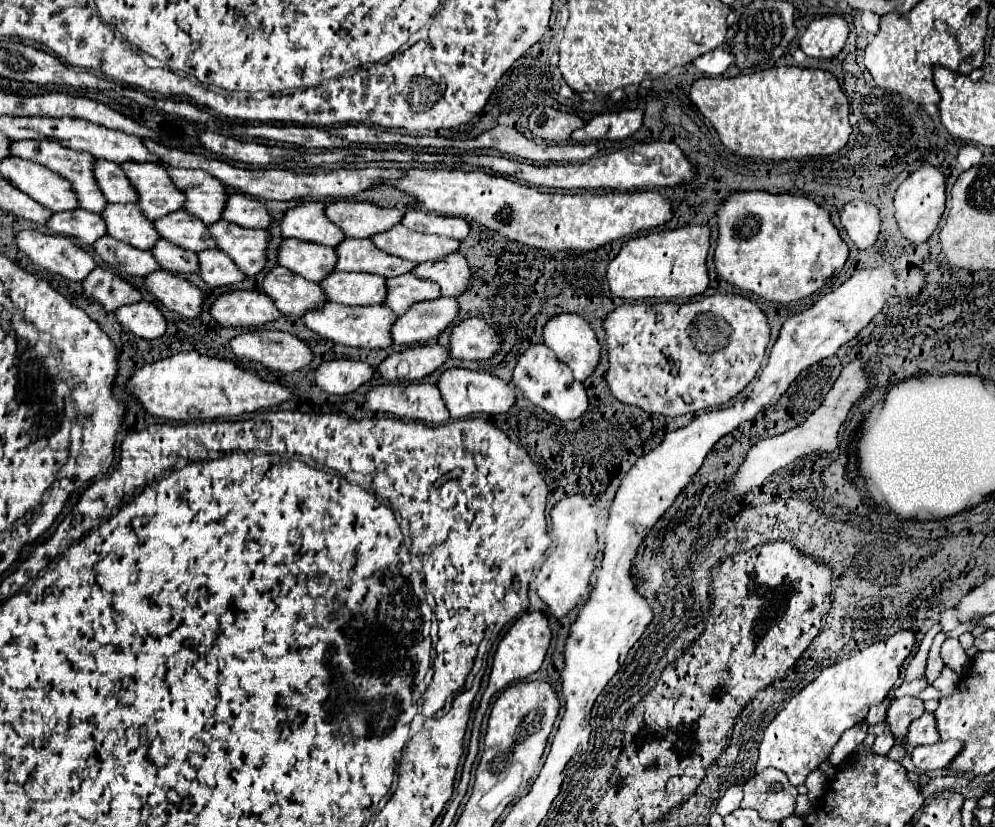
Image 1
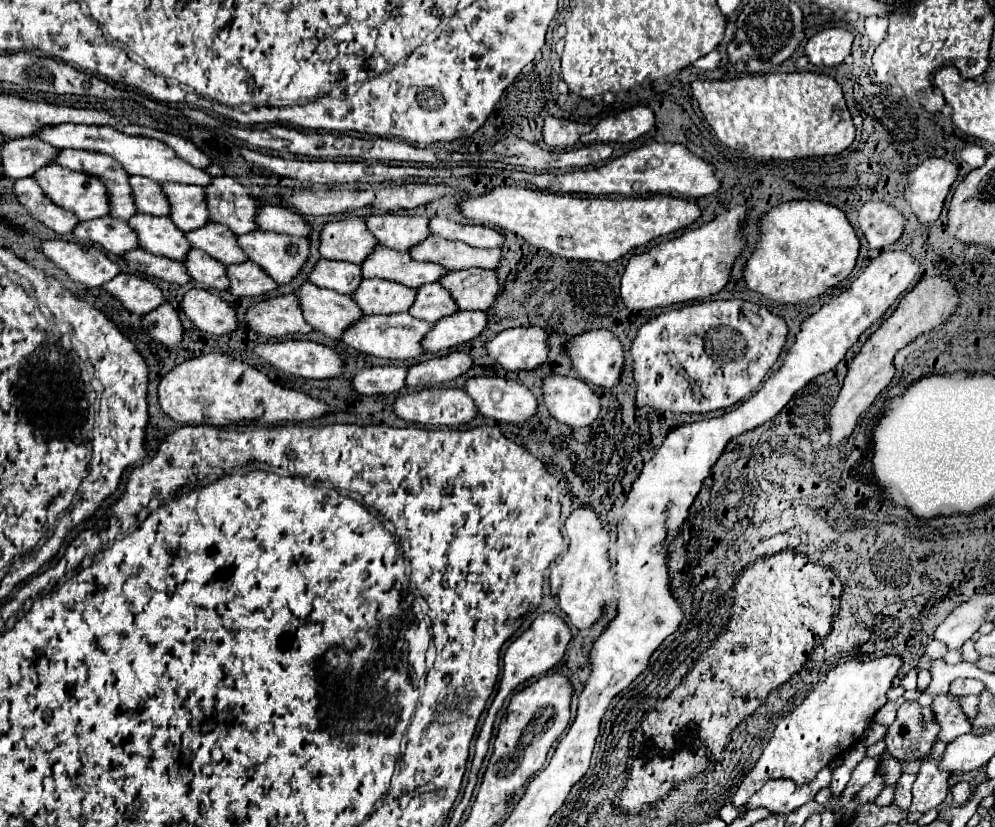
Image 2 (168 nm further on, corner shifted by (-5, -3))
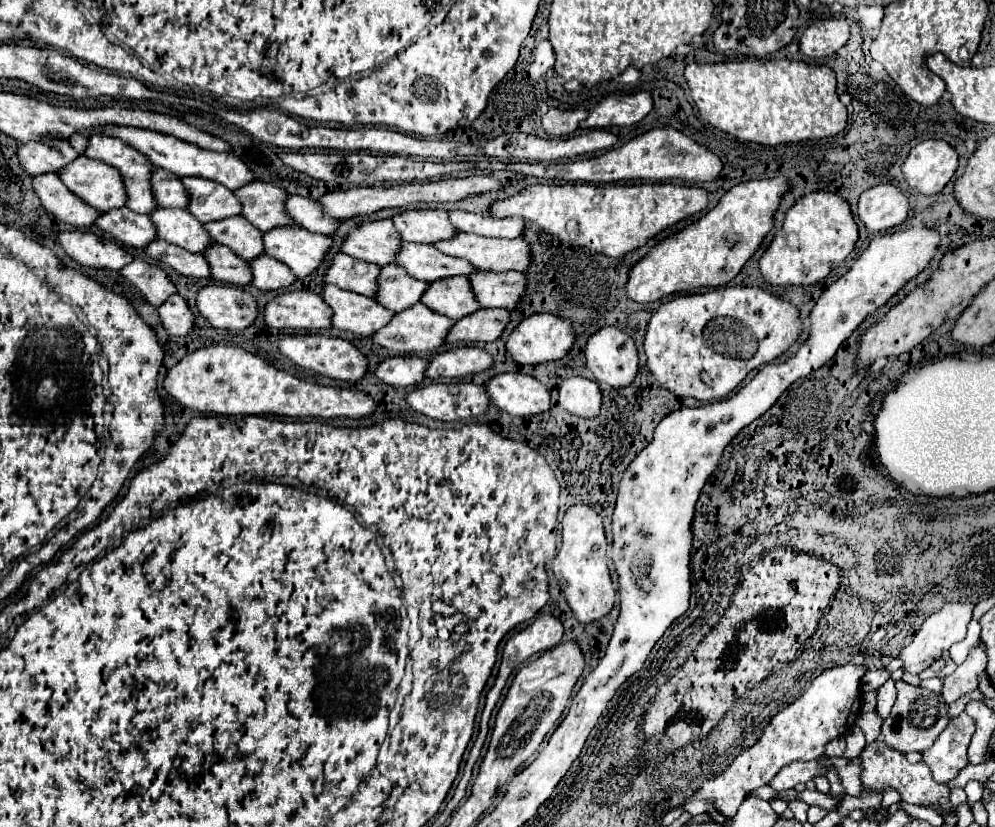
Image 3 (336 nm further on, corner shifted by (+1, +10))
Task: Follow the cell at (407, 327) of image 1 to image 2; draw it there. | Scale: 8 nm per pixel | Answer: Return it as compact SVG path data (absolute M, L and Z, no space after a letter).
M460 310L452 316L442 318L436 322L434 330L424 338L426 352L444 352L448 348L466 344L474 338L478 338L486 328L486 314L484 312L468 312Z

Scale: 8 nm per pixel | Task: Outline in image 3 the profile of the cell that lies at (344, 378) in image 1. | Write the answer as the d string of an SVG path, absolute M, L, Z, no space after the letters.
M396 355L396 357L384 359L376 367L374 375L392 387L408 387L424 379L426 365L428 365L428 359L422 359L416 355L410 355L410 357Z

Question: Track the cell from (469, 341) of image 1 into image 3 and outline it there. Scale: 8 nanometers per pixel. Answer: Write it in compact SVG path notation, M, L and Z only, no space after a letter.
M534 313L524 317L514 327L514 331L506 341L506 351L512 355L512 359L518 365L538 365L538 363L562 359L570 351L572 343L574 343L574 331L568 319L564 321L562 317L556 317L552 313Z

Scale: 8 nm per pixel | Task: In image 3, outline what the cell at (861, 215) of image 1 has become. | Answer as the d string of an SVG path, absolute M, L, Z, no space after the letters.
M876 185L860 195L858 217L874 235L904 223L906 215L908 199L894 185Z

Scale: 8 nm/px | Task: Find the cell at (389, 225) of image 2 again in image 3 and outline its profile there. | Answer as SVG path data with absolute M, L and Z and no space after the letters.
M416 209L404 211L392 217L396 231L402 241L414 243L434 243L440 239L450 239L454 227L448 221L448 213L442 209Z

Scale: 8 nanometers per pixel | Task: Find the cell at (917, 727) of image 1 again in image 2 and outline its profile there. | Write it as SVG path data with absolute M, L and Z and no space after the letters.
M942 694L932 702L932 710L936 714L936 720L940 722L940 734L938 740L946 740L952 742L956 736L968 734L972 730L972 726L968 724L966 714L962 712L958 698L952 694Z

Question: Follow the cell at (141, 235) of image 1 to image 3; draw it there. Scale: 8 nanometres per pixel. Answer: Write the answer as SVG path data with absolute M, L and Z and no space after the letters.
M158 207L148 217L156 225L158 239L178 245L190 253L202 253L202 247L206 247L206 243L212 243L202 223L198 223L186 209Z

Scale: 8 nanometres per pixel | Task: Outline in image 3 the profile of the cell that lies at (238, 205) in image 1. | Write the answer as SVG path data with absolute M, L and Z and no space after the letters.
M288 195L284 201L284 209L288 217L294 221L294 225L304 227L308 231L330 235L338 227L338 219L322 213L322 207L318 207L318 203L312 199L300 195Z

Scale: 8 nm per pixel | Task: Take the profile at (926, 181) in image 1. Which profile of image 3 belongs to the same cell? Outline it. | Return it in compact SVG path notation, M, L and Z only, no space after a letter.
M922 141L902 165L902 173L912 189L922 195L940 193L958 167L956 151L944 141Z

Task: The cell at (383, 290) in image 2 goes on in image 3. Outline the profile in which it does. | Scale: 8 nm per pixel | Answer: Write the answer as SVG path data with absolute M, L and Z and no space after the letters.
M384 265L378 275L378 287L376 287L376 301L382 303L382 307L398 313L414 303L420 301L422 293L426 291L428 283L422 283L398 265Z

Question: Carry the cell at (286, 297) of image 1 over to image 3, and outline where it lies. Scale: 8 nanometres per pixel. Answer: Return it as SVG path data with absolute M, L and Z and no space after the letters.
M324 285L320 295L332 309L332 327L358 335L372 335L394 315L394 311L386 311L372 297L344 291L334 285Z

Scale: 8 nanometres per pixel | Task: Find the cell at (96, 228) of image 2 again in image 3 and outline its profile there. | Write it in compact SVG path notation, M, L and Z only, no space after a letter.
M126 207L110 209L102 213L94 221L94 225L100 231L108 231L118 243L126 247L134 247L134 249L146 247L146 243L150 243L150 239L156 237L154 225L150 223L148 215L128 211Z

